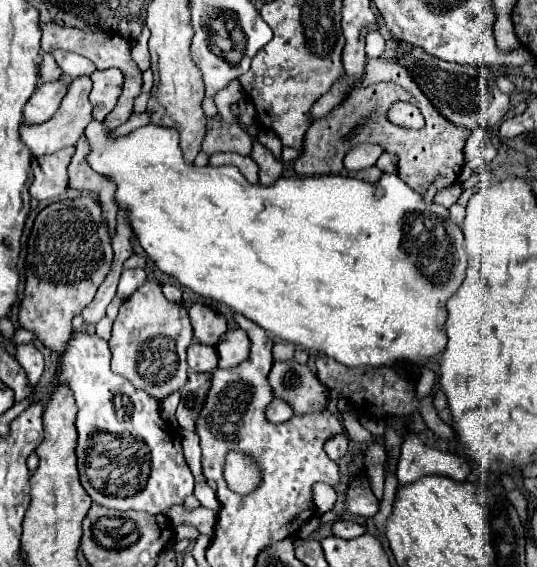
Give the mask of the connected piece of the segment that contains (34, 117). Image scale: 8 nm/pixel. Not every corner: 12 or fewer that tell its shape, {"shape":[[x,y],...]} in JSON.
{"shape":[[62,80],[38,86],[24,106],[24,122],[54,116],[68,86]]}

